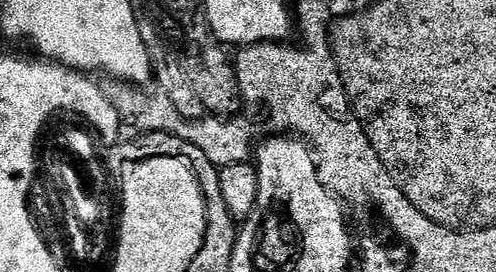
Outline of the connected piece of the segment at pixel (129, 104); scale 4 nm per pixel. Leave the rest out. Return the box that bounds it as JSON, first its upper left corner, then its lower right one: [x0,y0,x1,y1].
[101,78,256,168]

